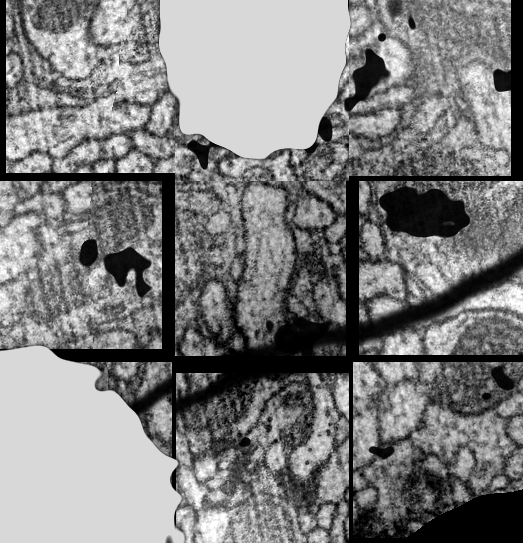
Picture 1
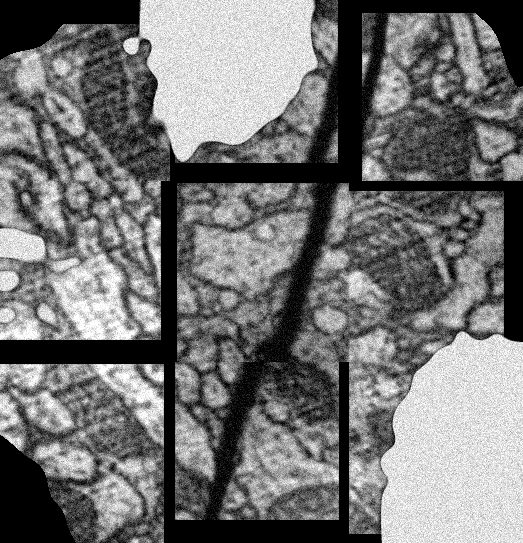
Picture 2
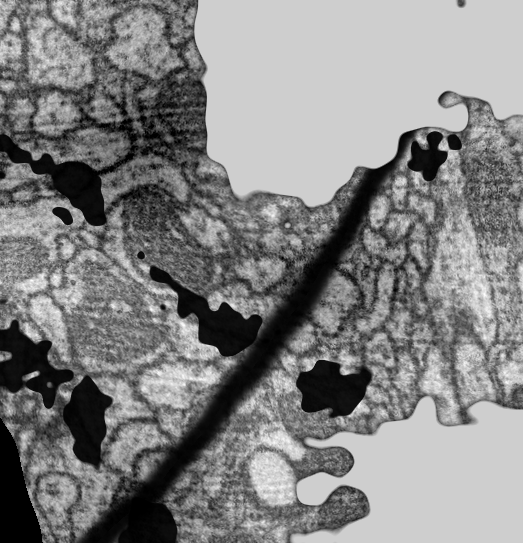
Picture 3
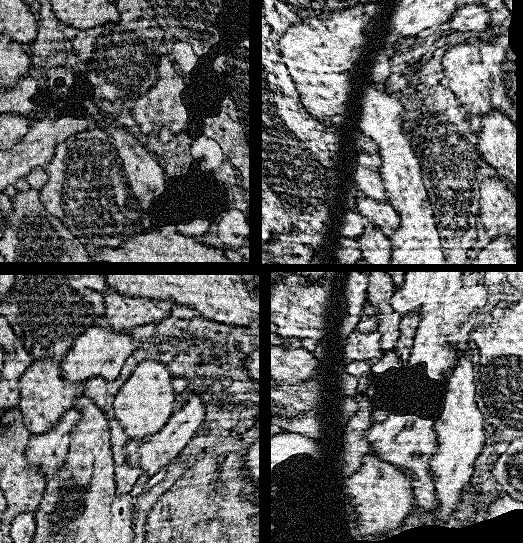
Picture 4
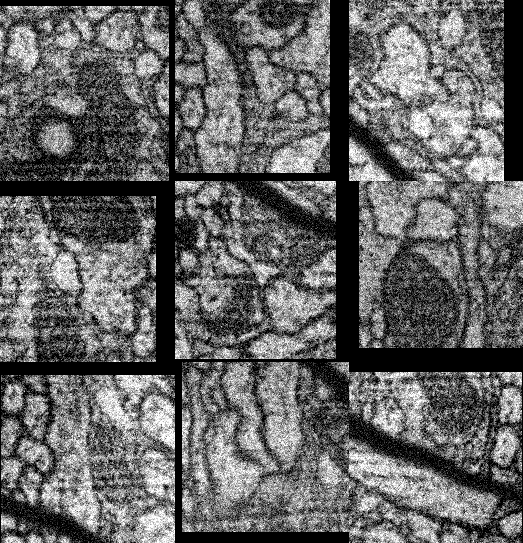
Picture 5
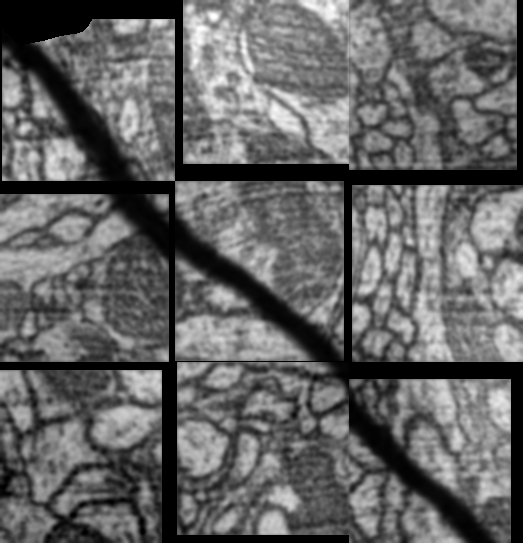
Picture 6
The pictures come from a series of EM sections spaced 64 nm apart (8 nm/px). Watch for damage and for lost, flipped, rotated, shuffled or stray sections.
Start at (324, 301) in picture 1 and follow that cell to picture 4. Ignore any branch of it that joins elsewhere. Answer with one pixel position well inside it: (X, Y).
(293, 366)

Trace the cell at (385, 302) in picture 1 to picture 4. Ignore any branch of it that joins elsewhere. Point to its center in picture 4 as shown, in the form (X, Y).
(144, 402)

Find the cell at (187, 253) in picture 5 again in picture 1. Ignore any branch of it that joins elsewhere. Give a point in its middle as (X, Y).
(275, 458)

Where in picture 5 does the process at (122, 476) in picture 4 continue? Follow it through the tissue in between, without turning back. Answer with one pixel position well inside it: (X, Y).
(488, 256)

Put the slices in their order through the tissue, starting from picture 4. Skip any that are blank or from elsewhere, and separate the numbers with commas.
4, 2, 3, 6, 5, 1

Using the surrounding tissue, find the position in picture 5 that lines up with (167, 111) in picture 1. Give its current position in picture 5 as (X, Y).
(38, 454)

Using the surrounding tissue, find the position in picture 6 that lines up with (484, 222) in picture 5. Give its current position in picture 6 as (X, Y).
(183, 465)

